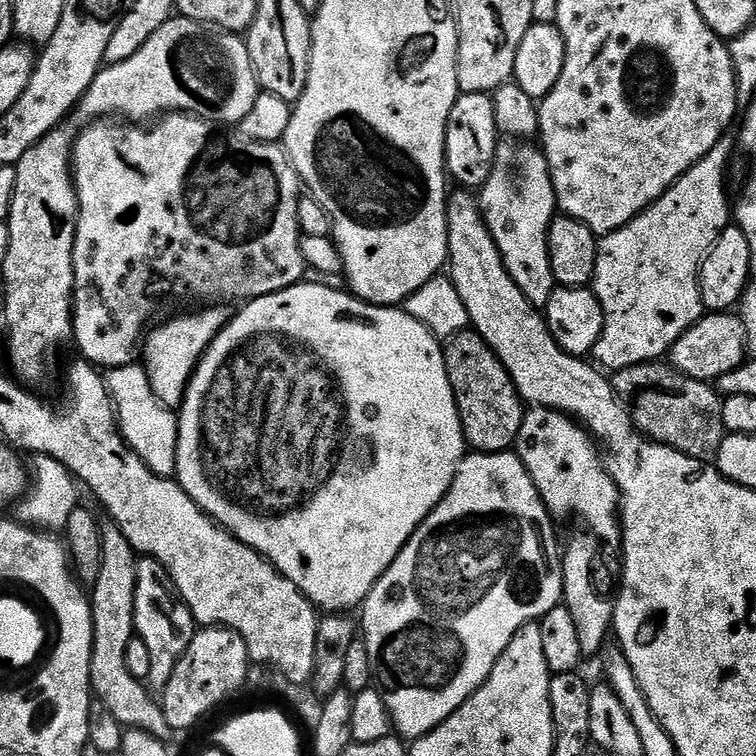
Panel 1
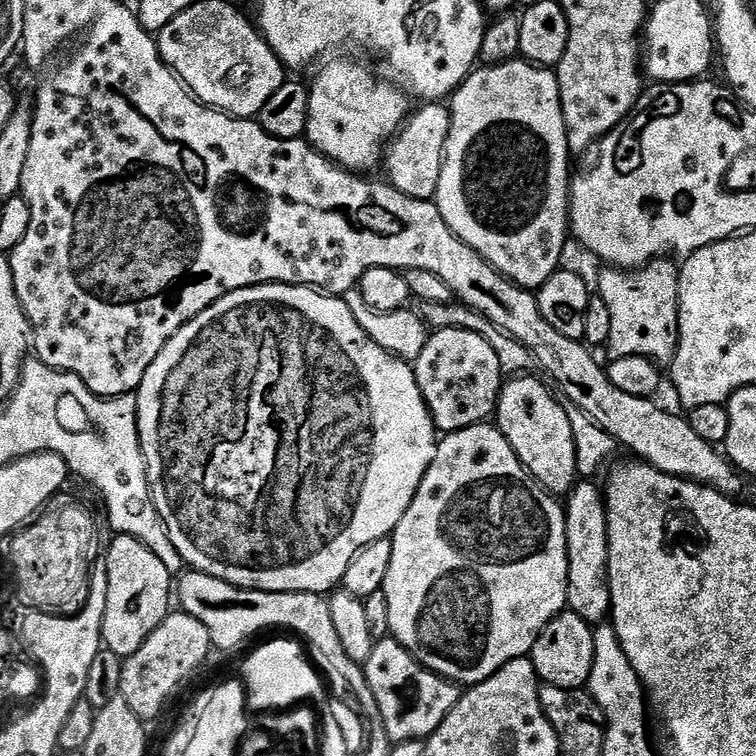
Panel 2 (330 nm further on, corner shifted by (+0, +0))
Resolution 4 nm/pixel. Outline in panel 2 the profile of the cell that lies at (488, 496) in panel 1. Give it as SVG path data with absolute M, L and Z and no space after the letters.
M488 422L472 424L457 432L449 432L437 443L436 453L406 510L392 533L392 553L390 568L382 589L386 606L390 610L391 639L405 648L423 668L429 668L446 680L460 686L481 684L490 678L506 662L517 660L520 656L531 653L538 634L559 612L565 611L568 602L568 547L566 546L566 522L561 501L547 492L534 477L524 469L524 463L514 454L510 442L500 429Z

